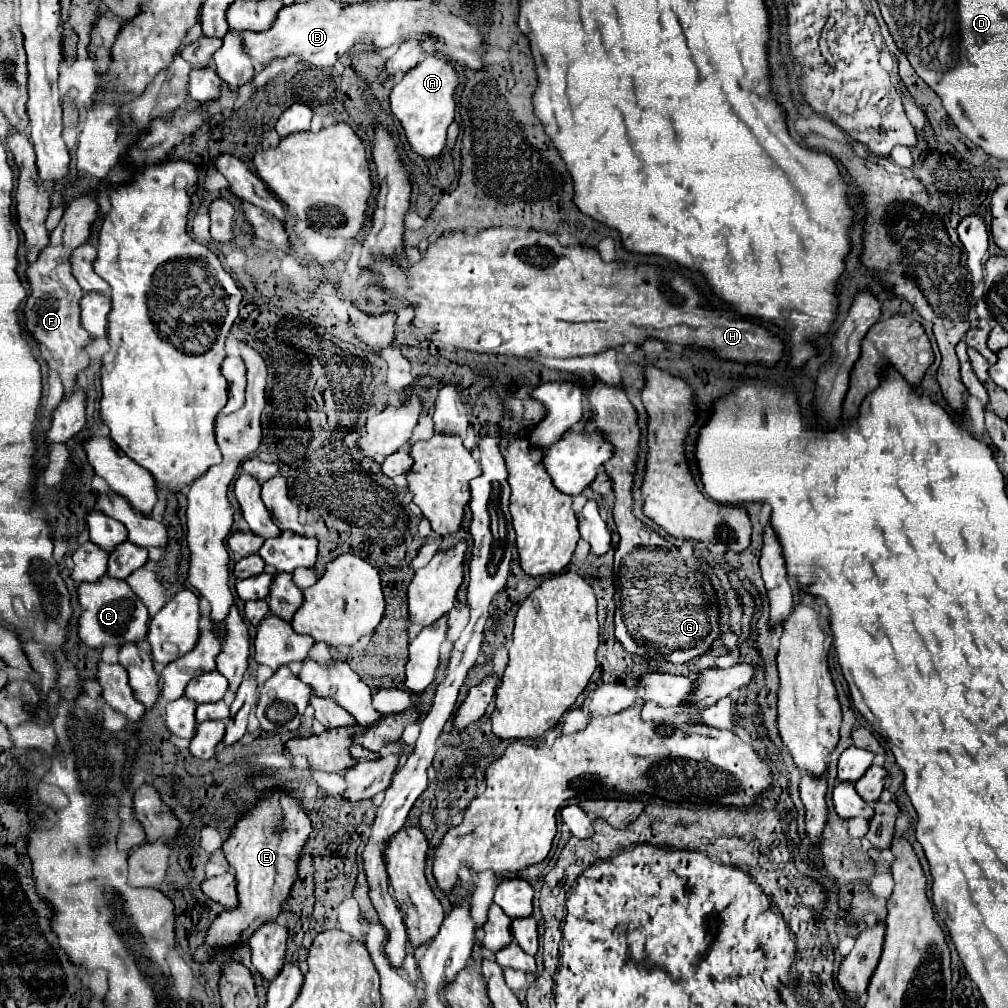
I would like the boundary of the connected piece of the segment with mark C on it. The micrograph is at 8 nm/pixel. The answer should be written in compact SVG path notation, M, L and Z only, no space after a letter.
M103 576L97 584L95 582L83 582L83 586L77 588L79 594L79 606L81 614L77 618L77 634L81 642L89 648L105 648L105 646L117 646L123 644L139 644L147 634L147 608L133 594L127 582L115 582L109 576Z

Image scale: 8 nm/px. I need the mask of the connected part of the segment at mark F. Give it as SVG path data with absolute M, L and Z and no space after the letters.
M93 196L75 198L67 206L59 226L51 232L49 246L43 248L37 260L29 264L27 268L31 294L25 298L25 304L23 304L25 326L29 334L33 336L33 340L39 344L41 358L47 362L49 370L57 370L63 382L63 394L73 392L79 372L85 370L91 362L89 358L91 334L81 326L81 318L79 318L81 314L79 300L83 296L83 290L79 282L75 280L75 276L71 274L69 256L71 256L71 250L75 250L75 246L81 246L83 242L87 242L91 234L91 224L97 218L97 210L99 210L99 204L93 200Z

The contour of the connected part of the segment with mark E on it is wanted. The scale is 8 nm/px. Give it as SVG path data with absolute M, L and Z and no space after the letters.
M273 790L257 802L257 808L247 812L233 828L231 836L223 842L223 852L231 868L235 870L239 906L231 912L221 912L207 930L203 946L193 952L195 962L207 962L213 950L233 948L251 938L251 934L267 924L275 922L281 904L287 900L291 886L297 880L297 860L311 834L311 822L299 800L285 796L281 790Z

